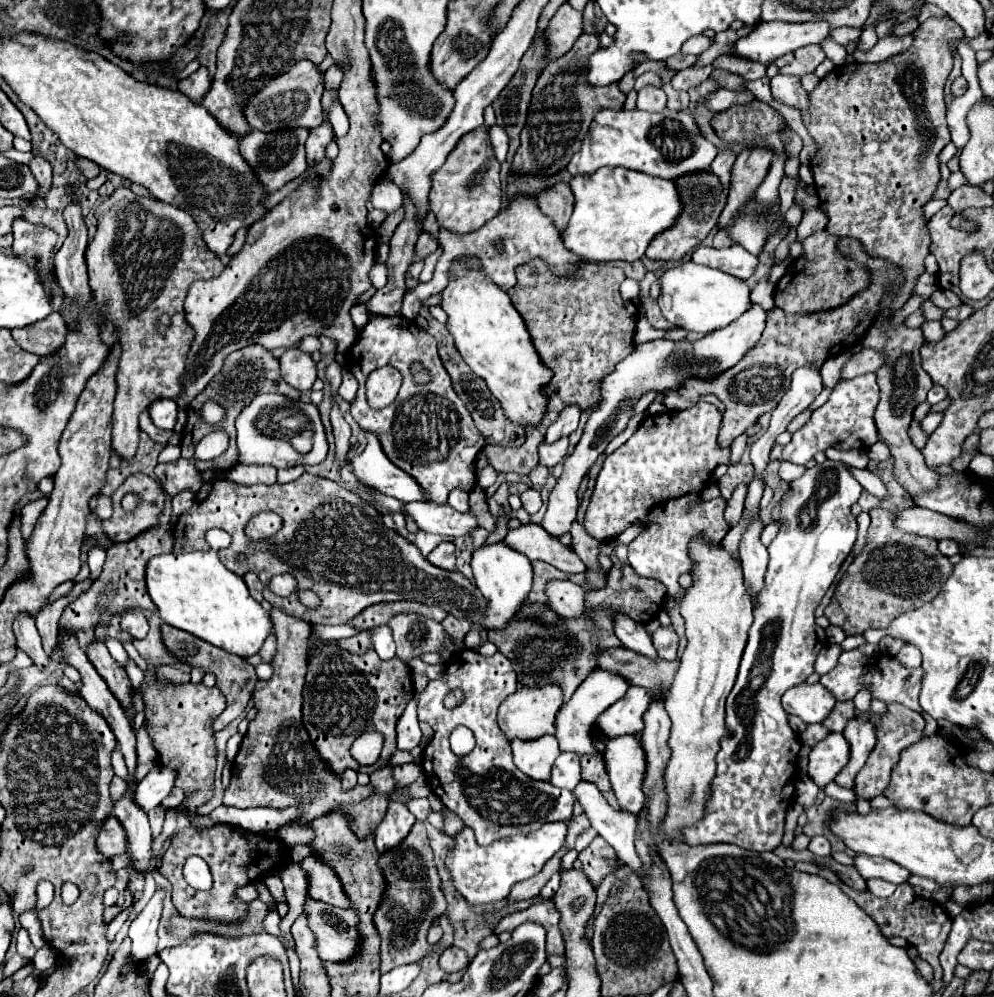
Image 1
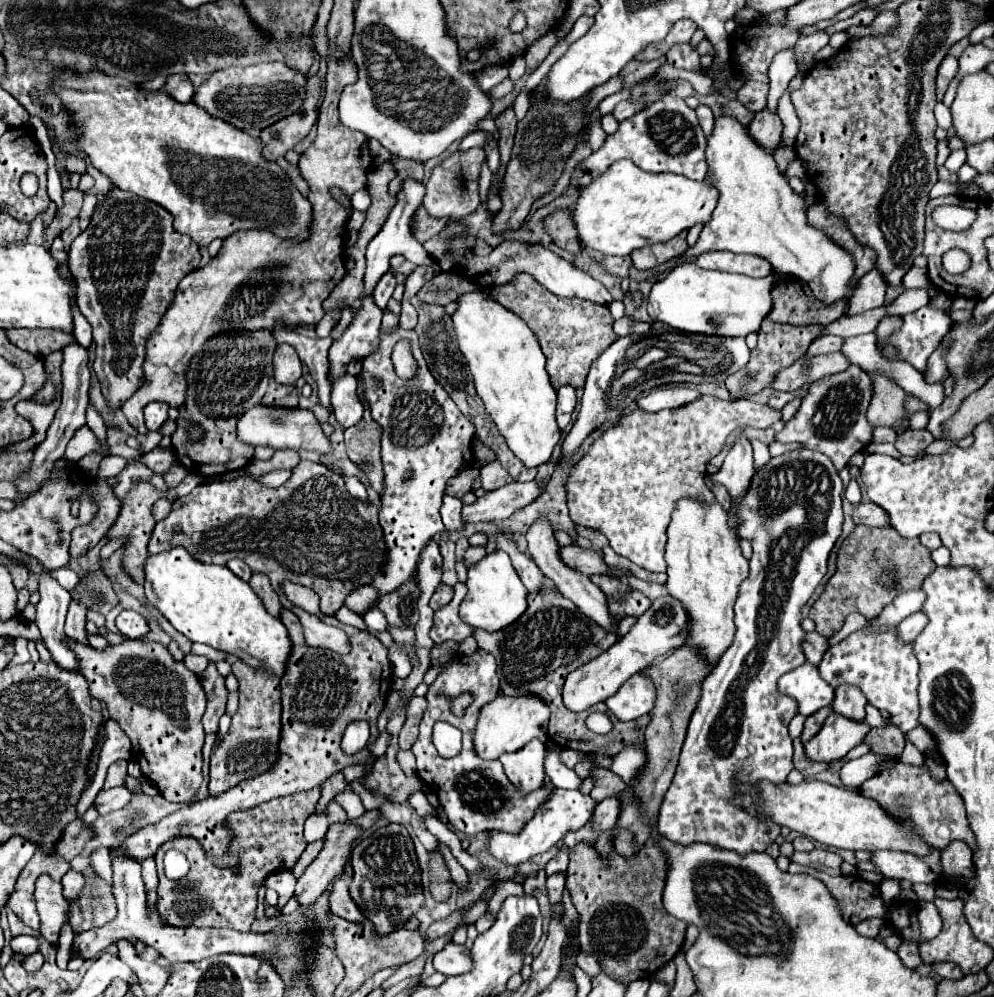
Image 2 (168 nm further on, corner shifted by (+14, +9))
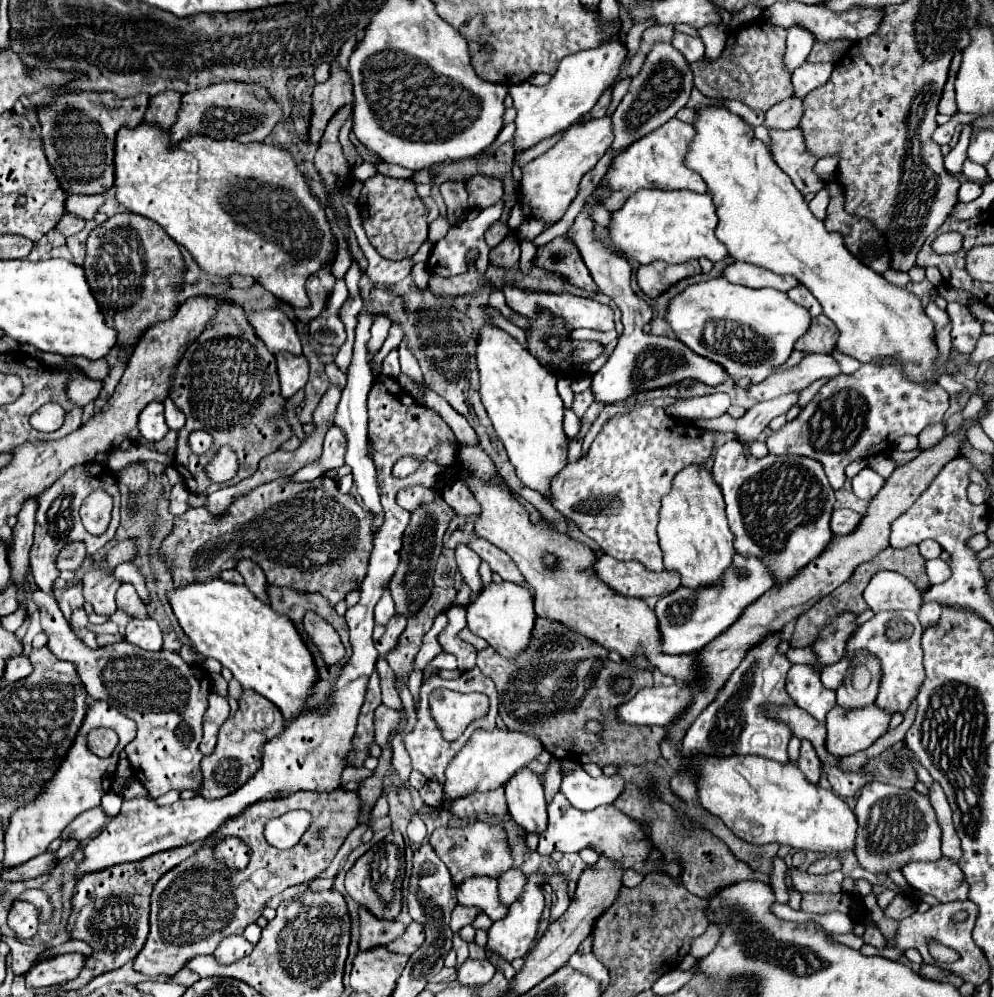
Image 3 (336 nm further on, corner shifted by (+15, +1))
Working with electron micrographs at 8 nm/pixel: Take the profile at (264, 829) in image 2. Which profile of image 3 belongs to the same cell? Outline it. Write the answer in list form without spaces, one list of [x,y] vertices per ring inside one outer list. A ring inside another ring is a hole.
[[[302,791],[288,797],[258,801],[256,805],[244,809],[244,813],[228,819],[214,839],[204,843],[200,851],[196,851],[184,863],[170,869],[158,879],[152,891],[150,935],[144,949],[134,959],[134,969],[146,977],[174,977],[188,959],[198,955],[210,955],[224,937],[240,935],[246,925],[254,923],[260,917],[262,907],[274,895],[282,893],[286,887],[312,881],[332,863],[346,835],[356,827],[358,811],[360,799],[356,791]],[[292,809],[306,809],[312,813],[314,821],[310,831],[292,849],[280,851],[270,847],[262,833],[266,821]],[[220,837],[238,837],[250,847],[250,863],[244,871],[224,873],[224,863],[214,859],[212,851],[216,847],[216,839]]]

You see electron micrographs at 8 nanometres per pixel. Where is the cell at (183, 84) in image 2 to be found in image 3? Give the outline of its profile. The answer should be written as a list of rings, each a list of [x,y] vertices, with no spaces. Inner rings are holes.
[[[160,93],[150,99],[148,111],[144,115],[144,123],[156,123],[160,129],[170,129],[172,123],[176,121],[176,111],[180,107],[180,93]]]

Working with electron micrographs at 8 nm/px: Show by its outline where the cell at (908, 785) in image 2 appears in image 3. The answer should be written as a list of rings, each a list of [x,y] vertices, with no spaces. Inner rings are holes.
[[[872,781],[868,783],[858,797],[856,803],[856,819],[858,819],[858,835],[856,835],[856,857],[858,863],[870,873],[888,873],[894,869],[902,869],[912,861],[938,861],[940,851],[940,837],[942,831],[938,827],[934,809],[928,797],[920,795],[918,791],[902,791],[892,785]],[[870,811],[880,813],[880,821],[874,831],[868,831],[870,825]]]

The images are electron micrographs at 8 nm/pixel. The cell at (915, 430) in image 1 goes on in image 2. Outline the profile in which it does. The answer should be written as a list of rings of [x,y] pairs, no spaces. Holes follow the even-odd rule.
[[[905,429],[901,435],[899,435],[899,439],[897,439],[897,451],[901,453],[901,455],[911,455],[911,457],[915,457],[919,451],[925,451],[925,447],[929,445],[933,441],[933,437],[931,437],[931,433],[929,431],[925,431],[925,429],[919,429],[919,431],[915,431],[915,429]]]

